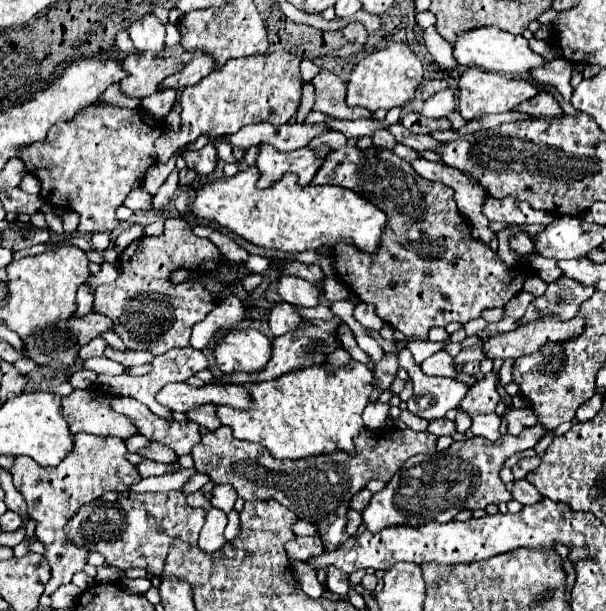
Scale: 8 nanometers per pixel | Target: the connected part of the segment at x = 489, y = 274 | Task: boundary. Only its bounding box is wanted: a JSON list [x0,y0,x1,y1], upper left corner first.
[311,144,527,402]

